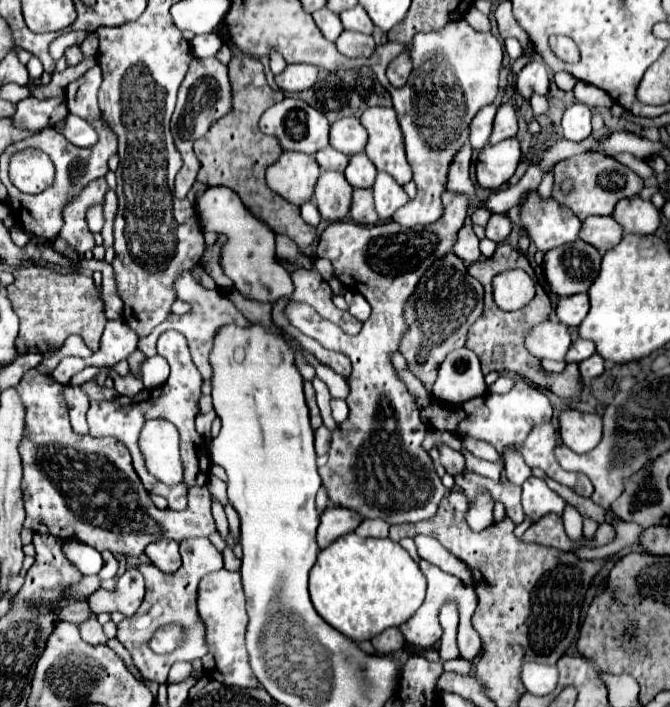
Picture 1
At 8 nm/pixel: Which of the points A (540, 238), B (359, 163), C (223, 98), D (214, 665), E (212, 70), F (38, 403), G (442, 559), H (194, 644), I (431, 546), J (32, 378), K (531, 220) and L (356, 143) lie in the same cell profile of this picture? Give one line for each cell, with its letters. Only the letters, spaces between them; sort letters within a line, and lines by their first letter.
A K
B
C E
D
F J
G I
H
L

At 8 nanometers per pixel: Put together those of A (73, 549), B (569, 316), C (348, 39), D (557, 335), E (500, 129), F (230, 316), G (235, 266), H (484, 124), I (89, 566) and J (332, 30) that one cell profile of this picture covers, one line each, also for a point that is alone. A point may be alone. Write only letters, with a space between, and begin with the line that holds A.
A I
B
C
D
E
F
G
H
J

